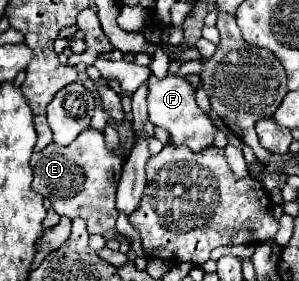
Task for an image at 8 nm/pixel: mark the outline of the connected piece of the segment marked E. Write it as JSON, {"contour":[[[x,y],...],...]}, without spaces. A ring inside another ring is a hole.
{"contour":[[[88,127],[72,145],[60,147],[56,143],[50,143],[46,149],[32,155],[32,189],[50,199],[58,215],[64,215],[68,219],[82,217],[88,225],[90,235],[96,233],[104,239],[116,239],[116,187],[120,181],[122,165],[124,159],[106,149],[104,135]]]}

